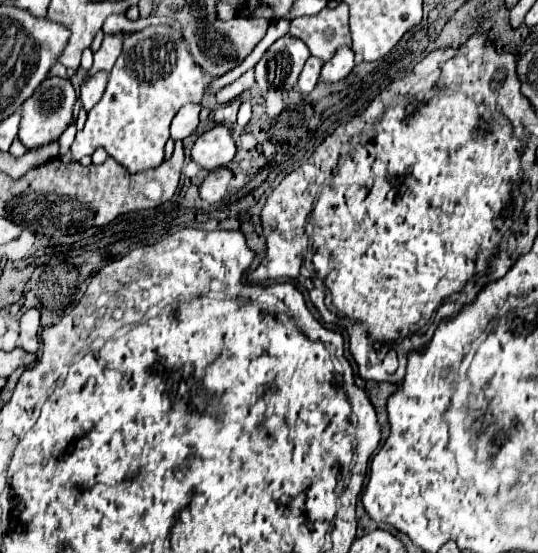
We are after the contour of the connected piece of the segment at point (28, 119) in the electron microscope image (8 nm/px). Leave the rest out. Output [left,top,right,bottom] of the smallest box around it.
[19,77,77,149]

